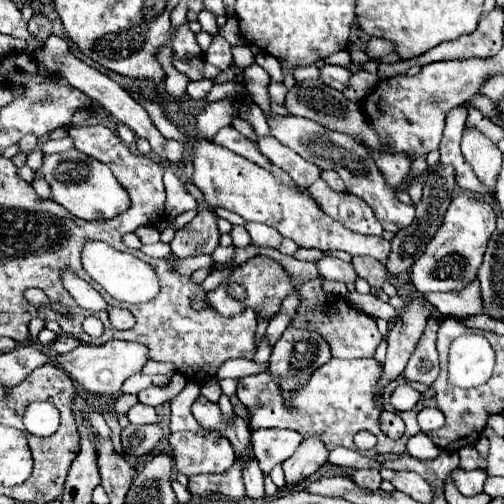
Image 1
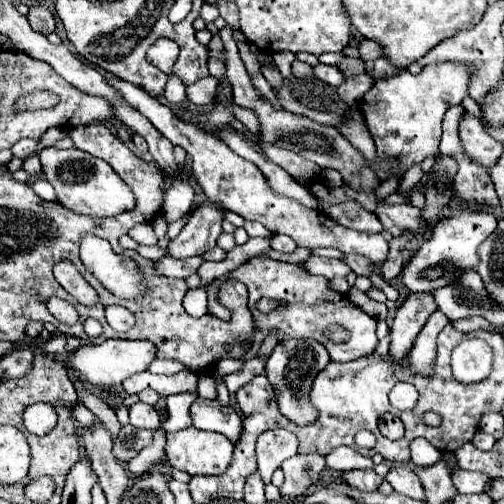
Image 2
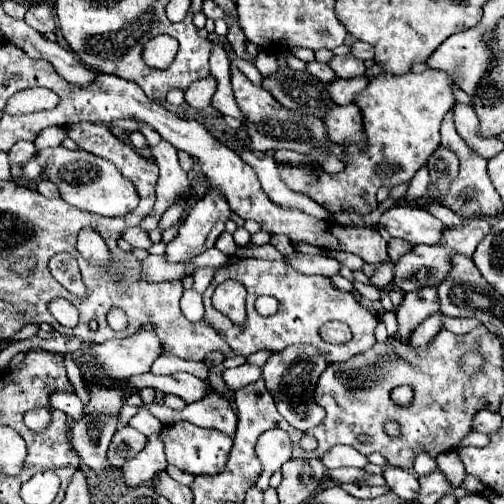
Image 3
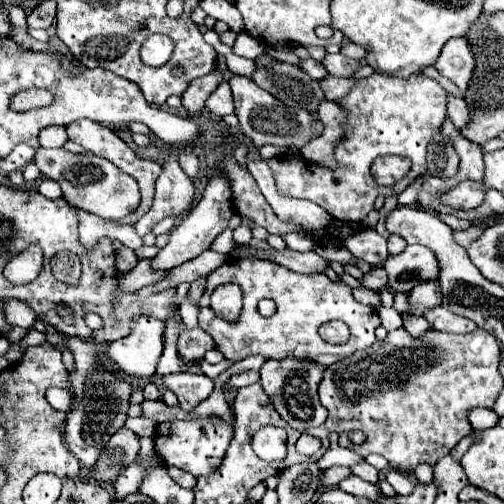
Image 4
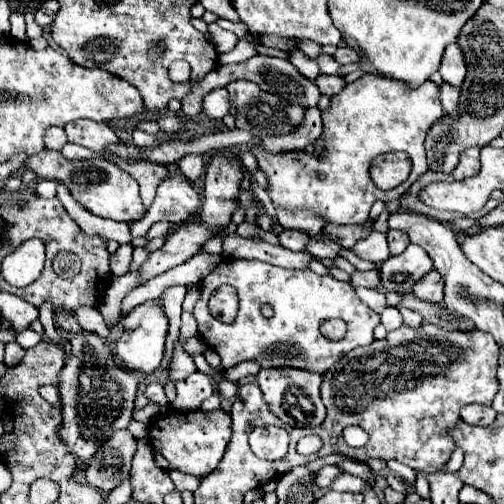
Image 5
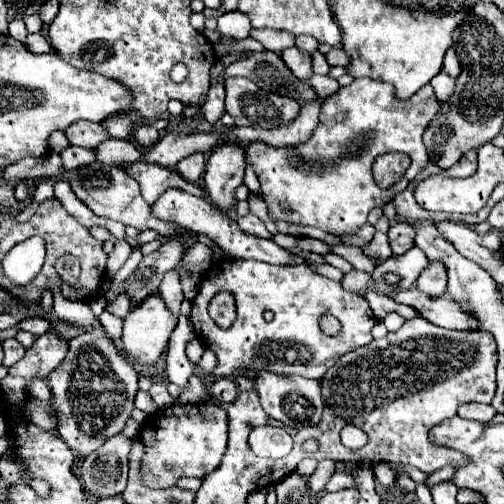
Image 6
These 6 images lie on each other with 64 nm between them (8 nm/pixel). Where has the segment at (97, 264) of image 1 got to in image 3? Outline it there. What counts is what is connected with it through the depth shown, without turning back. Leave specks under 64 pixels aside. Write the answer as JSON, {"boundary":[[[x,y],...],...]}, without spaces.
{"boundary":[[[82,228],[78,234],[78,252],[94,264],[108,264],[110,252],[102,240],[102,236],[92,228]]]}

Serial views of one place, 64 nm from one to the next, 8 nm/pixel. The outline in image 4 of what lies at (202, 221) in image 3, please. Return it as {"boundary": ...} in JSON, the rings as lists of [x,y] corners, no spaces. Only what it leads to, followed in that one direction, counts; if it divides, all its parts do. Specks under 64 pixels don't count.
{"boundary":[[[212,172],[210,180],[206,184],[206,190],[202,194],[202,200],[178,222],[178,226],[172,228],[168,244],[152,258],[152,270],[170,270],[170,268],[184,264],[186,260],[196,258],[212,244],[212,240],[222,230],[226,230],[230,218],[232,218],[232,192],[228,192],[228,180],[224,180],[224,176],[216,176]]]}

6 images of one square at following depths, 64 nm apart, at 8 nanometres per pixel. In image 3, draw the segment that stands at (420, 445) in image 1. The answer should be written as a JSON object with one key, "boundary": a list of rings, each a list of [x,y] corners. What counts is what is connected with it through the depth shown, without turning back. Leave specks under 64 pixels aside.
{"boundary":[[[418,452],[416,460],[414,460],[414,472],[418,476],[426,476],[426,474],[432,474],[436,470],[436,460],[428,454],[428,452]]]}

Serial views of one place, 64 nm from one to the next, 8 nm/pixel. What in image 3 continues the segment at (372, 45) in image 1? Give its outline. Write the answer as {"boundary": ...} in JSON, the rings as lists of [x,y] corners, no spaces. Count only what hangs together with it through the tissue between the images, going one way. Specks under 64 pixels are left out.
{"boundary":[[[356,40],[356,42],[350,44],[350,54],[366,62],[366,60],[372,60],[374,58],[374,48],[370,44],[366,44],[366,42]]]}

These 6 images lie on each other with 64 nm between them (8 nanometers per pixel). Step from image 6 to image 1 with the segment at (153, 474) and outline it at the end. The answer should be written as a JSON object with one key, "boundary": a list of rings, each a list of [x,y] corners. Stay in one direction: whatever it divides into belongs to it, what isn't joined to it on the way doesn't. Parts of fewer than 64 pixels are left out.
{"boundary":[[[176,432],[168,436],[174,466],[180,474],[222,474],[234,460],[234,448],[228,438],[202,438],[202,432]]]}

